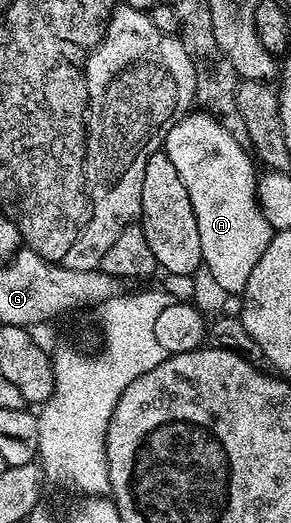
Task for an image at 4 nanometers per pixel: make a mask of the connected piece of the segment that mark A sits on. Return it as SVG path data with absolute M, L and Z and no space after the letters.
M204 110L190 111L183 117L167 134L163 151L183 178L183 186L187 186L187 198L191 198L191 210L195 210L199 226L203 265L229 294L244 292L255 262L263 258L275 231L257 202L259 172L253 169L254 157Z

